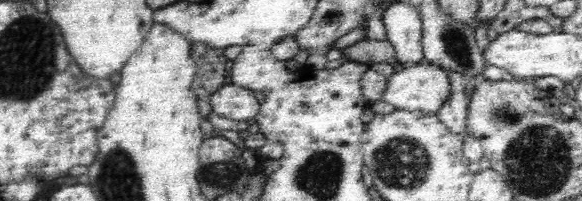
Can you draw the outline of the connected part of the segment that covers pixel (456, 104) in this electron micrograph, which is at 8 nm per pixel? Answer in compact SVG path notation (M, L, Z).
M446 71L452 83L452 96L445 101L439 109L437 117L445 125L447 131L453 135L462 134L466 130L466 119L468 115L468 103L465 101L467 94L467 80L455 71Z

